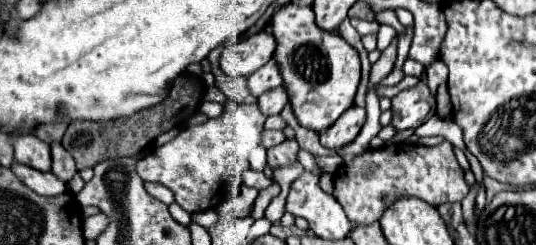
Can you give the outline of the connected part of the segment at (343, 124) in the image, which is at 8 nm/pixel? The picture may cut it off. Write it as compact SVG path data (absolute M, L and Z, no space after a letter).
M352 106L328 130L324 130L320 134L320 144L326 148L346 146L348 142L352 142L358 136L364 122L366 122L366 110Z

